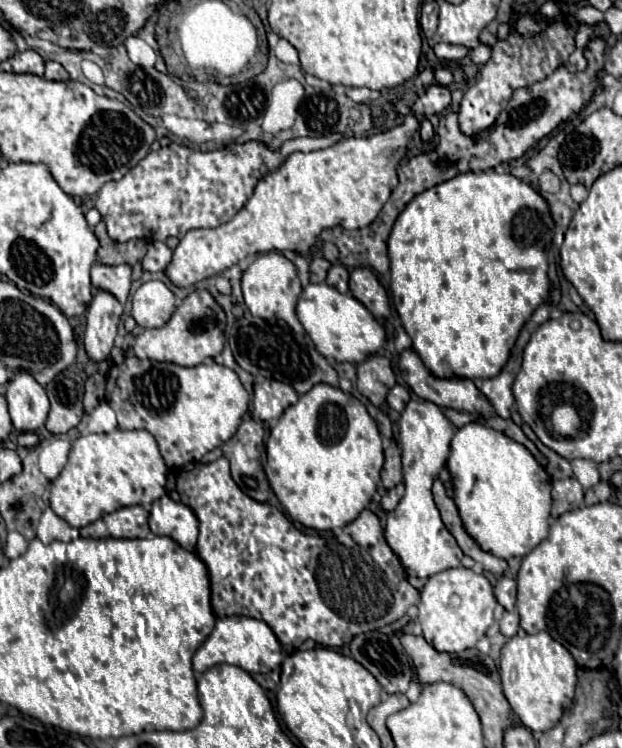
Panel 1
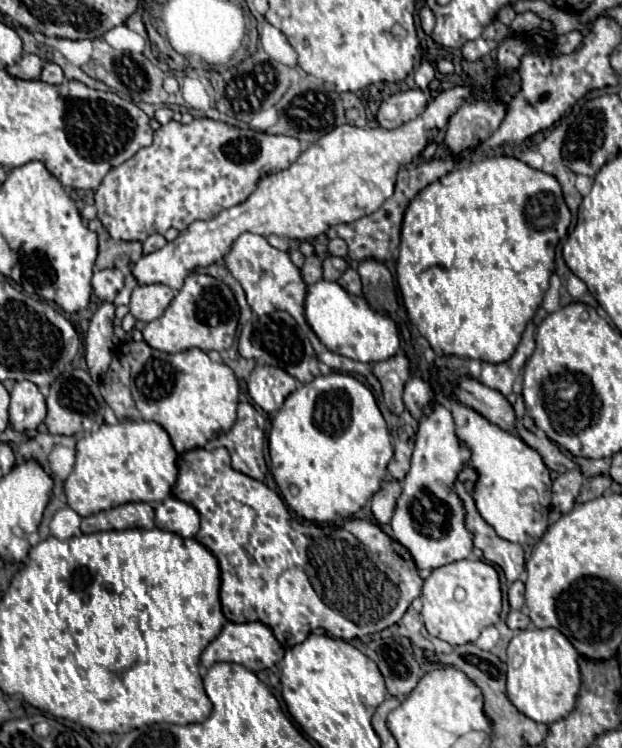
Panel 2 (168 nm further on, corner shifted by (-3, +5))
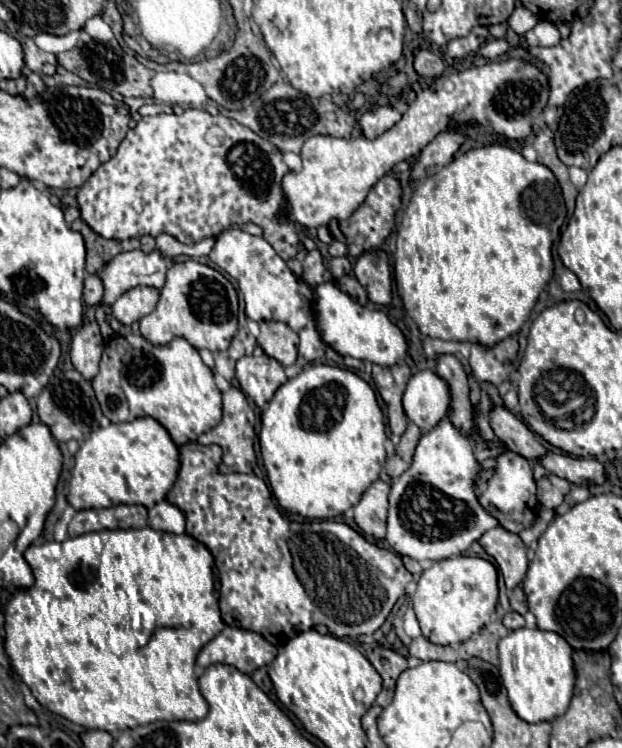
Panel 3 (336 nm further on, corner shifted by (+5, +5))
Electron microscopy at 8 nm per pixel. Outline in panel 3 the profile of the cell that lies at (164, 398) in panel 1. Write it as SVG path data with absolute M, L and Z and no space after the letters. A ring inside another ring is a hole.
M142 335L114 337L104 347L100 373L92 379L92 387L102 413L112 423L152 417L170 433L178 447L196 441L198 435L210 431L222 419L222 393L214 383L214 373L186 339L156 347Z

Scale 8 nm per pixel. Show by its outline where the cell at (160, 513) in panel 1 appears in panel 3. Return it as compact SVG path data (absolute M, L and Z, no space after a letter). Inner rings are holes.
M160 501L156 503L150 511L148 511L150 519L150 527L152 529L160 529L160 531L170 531L170 533L176 533L176 535L182 535L184 533L184 527L186 527L186 517L184 513L168 503L168 501Z

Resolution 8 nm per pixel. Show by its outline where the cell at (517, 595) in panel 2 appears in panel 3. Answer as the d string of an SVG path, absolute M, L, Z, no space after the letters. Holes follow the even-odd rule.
M514 587L514 589L510 591L508 599L510 599L510 607L512 607L514 611L518 611L520 615L524 615L524 613L528 611L528 607L526 607L526 597L524 597L524 591L522 591L520 587Z

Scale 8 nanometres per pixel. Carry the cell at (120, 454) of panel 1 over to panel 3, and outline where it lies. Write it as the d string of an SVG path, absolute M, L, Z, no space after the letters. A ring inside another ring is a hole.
M102 417L99 427L80 445L74 459L76 465L70 477L68 503L76 511L120 503L154 507L170 491L180 467L178 447L172 443L168 431L164 431L164 427L160 427L152 417L124 423L112 423Z

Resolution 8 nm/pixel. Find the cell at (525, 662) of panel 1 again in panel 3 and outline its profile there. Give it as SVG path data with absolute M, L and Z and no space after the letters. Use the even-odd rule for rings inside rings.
M522 627L510 631L498 643L498 653L502 683L518 717L522 717L526 723L540 723L552 721L568 711L576 675L572 665L572 647L564 637L552 631Z

